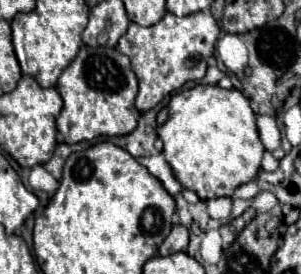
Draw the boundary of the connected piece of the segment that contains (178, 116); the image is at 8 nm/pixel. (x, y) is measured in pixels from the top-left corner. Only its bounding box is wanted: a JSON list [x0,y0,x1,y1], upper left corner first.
[156,84,265,200]

